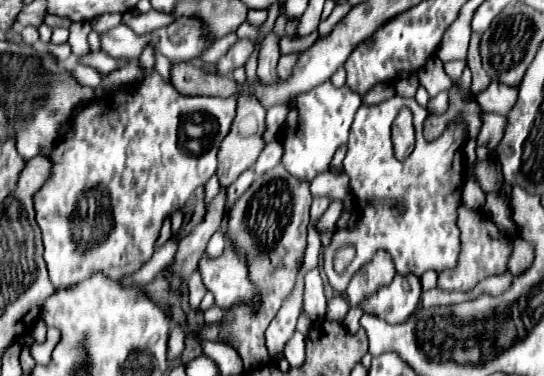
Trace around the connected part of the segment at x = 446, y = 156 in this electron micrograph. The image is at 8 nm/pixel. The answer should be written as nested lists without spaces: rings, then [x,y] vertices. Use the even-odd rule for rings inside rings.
[[[394,96],[376,106],[362,104],[360,110],[356,112],[350,130],[344,172],[350,176],[350,188],[356,198],[358,228],[352,232],[348,230],[336,232],[332,238],[332,246],[328,246],[328,250],[324,250],[322,254],[324,274],[330,286],[340,294],[346,292],[350,278],[356,272],[360,272],[364,264],[372,260],[376,250],[384,250],[392,258],[398,274],[412,272],[416,276],[422,276],[430,268],[442,272],[446,268],[456,266],[456,258],[460,252],[460,230],[456,226],[460,188],[454,190],[454,186],[448,186],[450,182],[448,174],[454,164],[454,156],[458,156],[458,162],[462,160],[460,154],[466,142],[464,122],[450,124],[438,140],[426,142],[422,136],[422,124],[426,116],[428,116],[426,108],[418,106],[414,98],[400,98],[400,96]],[[402,106],[408,106],[412,110],[416,130],[416,146],[412,154],[406,158],[406,162],[396,160],[390,140],[390,126]],[[396,204],[402,206],[402,212],[394,208]],[[346,244],[352,244],[356,248],[356,258],[346,268],[346,272],[338,276],[332,268],[332,258],[334,252]]]

